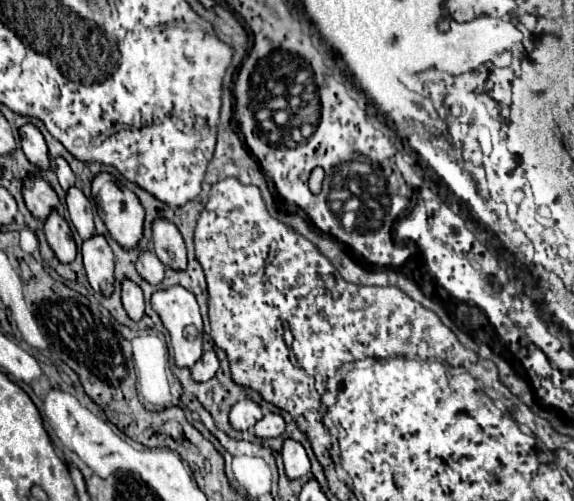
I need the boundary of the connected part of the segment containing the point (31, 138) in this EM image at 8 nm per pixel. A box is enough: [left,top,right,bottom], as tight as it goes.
[20,124,50,170]

